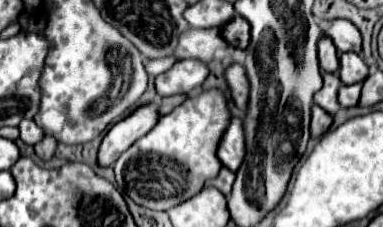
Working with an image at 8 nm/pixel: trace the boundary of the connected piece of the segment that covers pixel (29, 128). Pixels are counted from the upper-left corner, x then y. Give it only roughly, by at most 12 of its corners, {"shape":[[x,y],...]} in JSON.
{"shape":[[22,120],[20,138],[26,144],[42,140],[44,130],[34,120]]}

